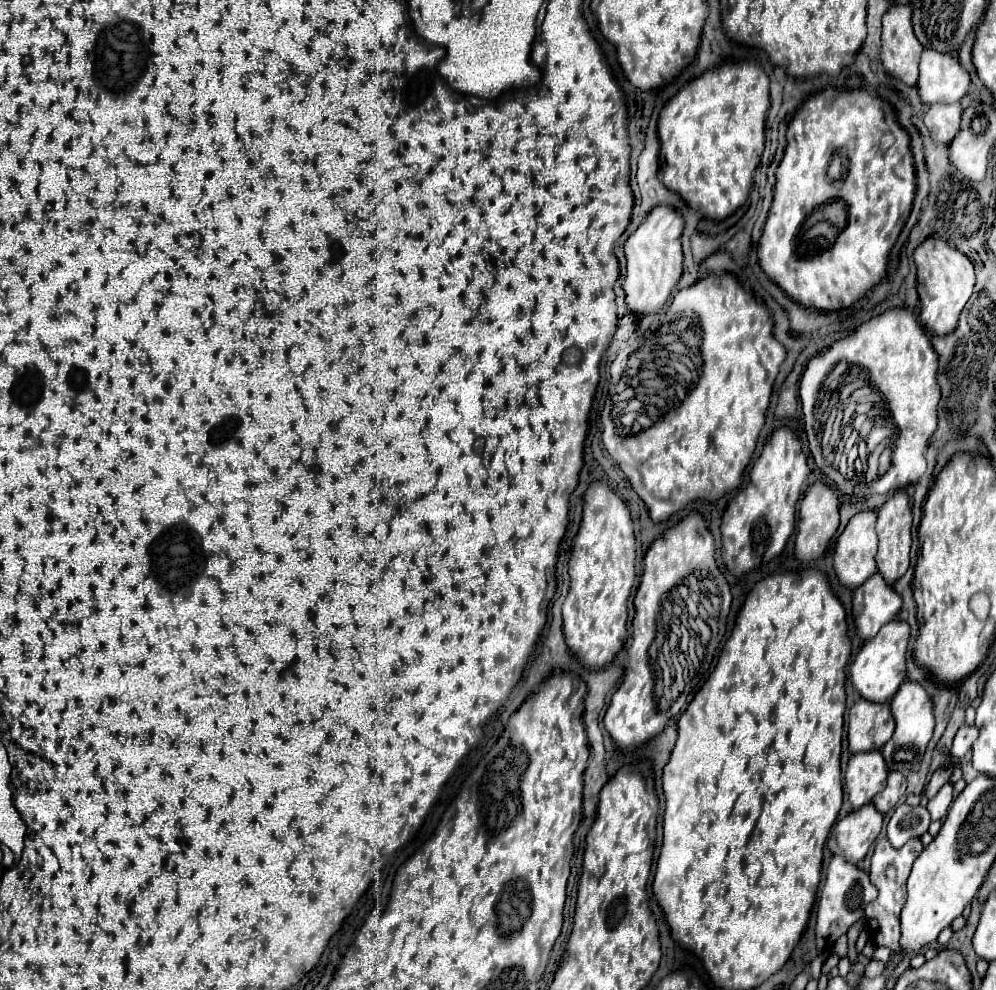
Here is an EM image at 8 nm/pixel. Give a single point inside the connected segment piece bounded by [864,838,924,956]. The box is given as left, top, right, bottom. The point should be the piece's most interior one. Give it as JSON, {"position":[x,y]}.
{"position":[890,869]}

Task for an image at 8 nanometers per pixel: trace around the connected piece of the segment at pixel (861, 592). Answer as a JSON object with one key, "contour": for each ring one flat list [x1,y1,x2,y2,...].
{"contour":[[876,572,854,590,852,606,856,614,856,628,860,636,868,640,874,638,884,624,896,618,902,608,902,596]]}

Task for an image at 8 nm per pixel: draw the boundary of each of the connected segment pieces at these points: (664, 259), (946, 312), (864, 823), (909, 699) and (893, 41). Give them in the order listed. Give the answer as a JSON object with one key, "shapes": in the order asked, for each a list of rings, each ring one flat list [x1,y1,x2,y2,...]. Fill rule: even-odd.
{"shapes":[[[662,204,652,208,646,220,638,226,638,230,626,240,624,252,628,266,626,266,624,292,632,312,652,314,666,304,670,292,674,290,682,274,682,244,680,244,682,230,684,230,682,214,676,212,672,206]],[[938,236,926,238,916,250,914,250,914,262,916,262,916,284,918,284,918,296,920,296,920,320,922,324,942,336,950,334,960,318,960,312,964,304,968,302,972,288,974,288,974,266,970,260,958,252,954,246,950,246,946,240]],[[866,804,860,810,844,816,832,828,828,838,828,850,832,854,844,856,844,860,852,864,858,864,878,838,882,824,884,816,874,808,874,804]],[[906,680,906,682,902,682,896,696,892,698,890,708,892,708,894,720,896,720,896,730,894,730,892,738,886,742,886,746,882,748,882,754,884,754,888,770,908,774,922,762,924,750,926,750,926,746,932,738,932,732,934,732,934,704,932,704,932,698,928,696,928,692,922,688,922,684]],[[894,4,882,16,882,62,886,72,914,86,918,82,922,50,912,30,912,6]]]}

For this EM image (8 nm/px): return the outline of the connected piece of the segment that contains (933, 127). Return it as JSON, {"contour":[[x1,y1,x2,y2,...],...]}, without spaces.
{"contour":[[960,102,934,104,924,116,924,124,936,142,950,144,960,128,960,114,962,114]]}

